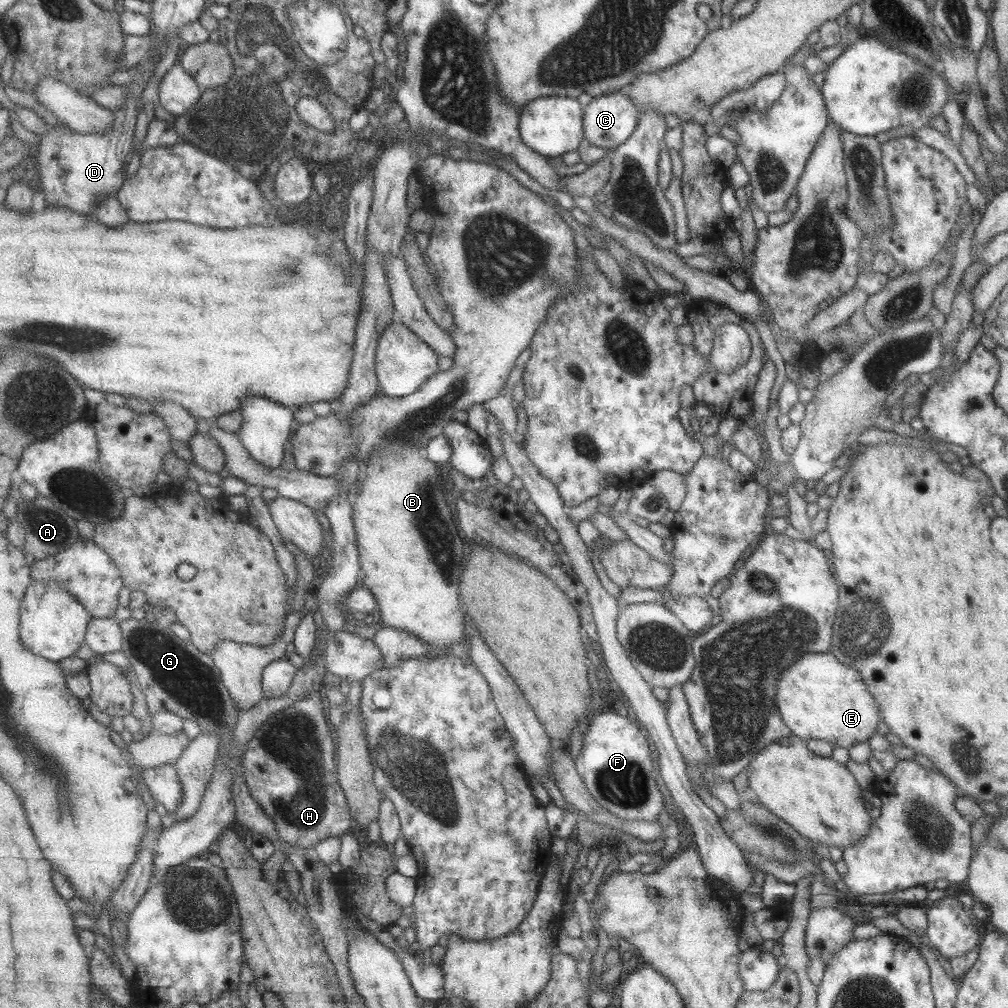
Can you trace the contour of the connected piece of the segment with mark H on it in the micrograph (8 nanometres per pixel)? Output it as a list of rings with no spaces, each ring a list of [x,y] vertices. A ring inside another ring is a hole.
[[[319,691],[271,716],[259,730],[243,754],[243,772],[247,786],[257,802],[276,822],[281,841],[295,849],[315,848],[327,838],[341,837],[353,826],[348,796],[340,784],[336,733],[327,720]]]

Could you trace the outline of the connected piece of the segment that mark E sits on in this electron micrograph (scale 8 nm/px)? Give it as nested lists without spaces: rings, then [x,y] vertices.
[[[803,654],[787,666],[777,684],[775,684],[775,705],[783,724],[791,735],[806,741],[807,739],[829,742],[832,748],[849,749],[857,742],[866,742],[876,732],[877,723],[881,721],[875,699],[865,690],[858,672],[853,668],[837,662],[831,654]]]

